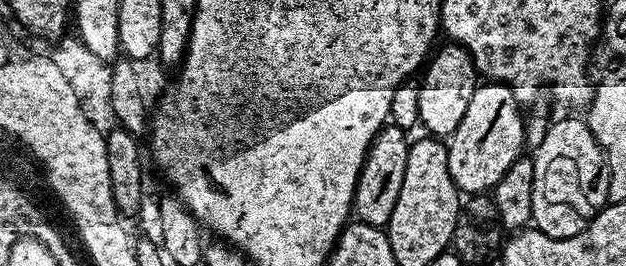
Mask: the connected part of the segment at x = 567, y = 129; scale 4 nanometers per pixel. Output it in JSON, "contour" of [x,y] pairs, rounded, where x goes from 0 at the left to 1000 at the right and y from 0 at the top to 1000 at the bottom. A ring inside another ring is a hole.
{"contour":[[[935,444],[880,451],[863,545],[851,556],[848,835],[877,895],[912,895],[968,778],[974,737],[974,617]]]}

